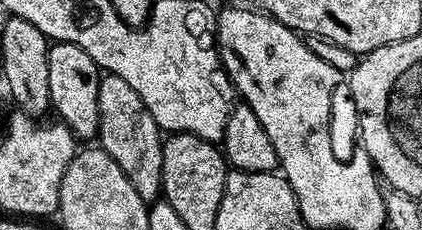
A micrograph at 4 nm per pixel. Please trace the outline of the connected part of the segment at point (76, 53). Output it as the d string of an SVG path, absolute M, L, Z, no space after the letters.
M54 42L48 52L48 92L50 106L57 117L65 122L66 127L79 139L94 138L98 132L98 83L100 71L98 66L80 48L71 42Z

